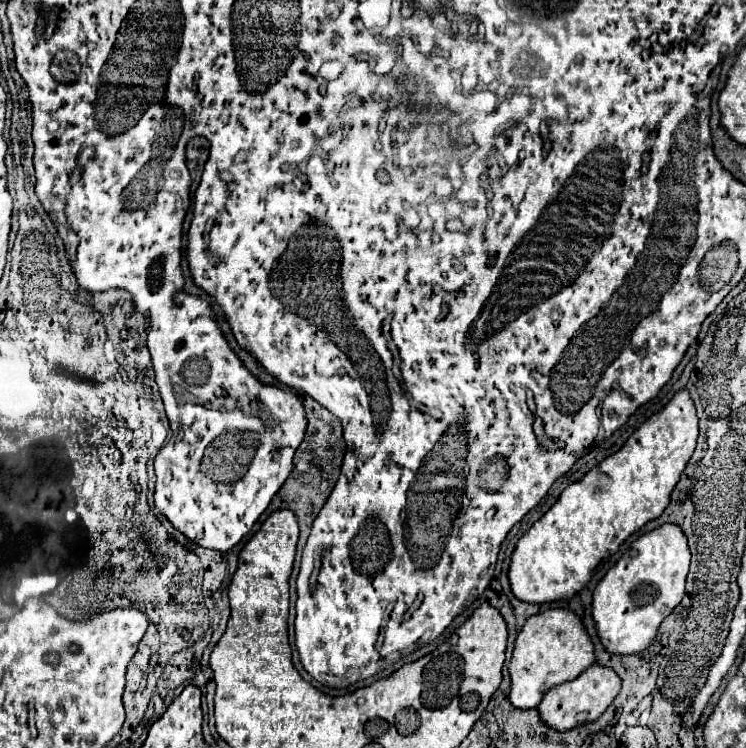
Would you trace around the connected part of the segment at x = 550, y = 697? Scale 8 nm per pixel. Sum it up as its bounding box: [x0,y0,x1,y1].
[537,665,621,731]

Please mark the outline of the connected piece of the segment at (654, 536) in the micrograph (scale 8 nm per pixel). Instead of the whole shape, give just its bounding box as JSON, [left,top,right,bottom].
[591,523,691,655]

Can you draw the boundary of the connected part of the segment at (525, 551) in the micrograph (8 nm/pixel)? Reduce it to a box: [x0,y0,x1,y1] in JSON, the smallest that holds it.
[507,389,699,603]

